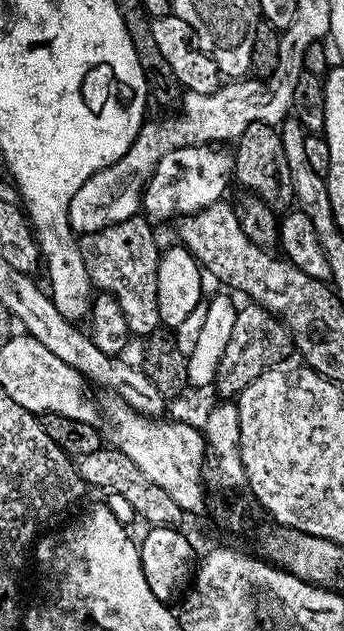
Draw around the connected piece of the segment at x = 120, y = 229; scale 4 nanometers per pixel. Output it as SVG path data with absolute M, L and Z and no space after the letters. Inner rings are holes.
M140 220L124 221L120 225L110 226L99 233L91 234L82 252L93 286L111 295L120 305L120 312L126 319L129 334L136 336L137 333L140 339L144 339L156 329L161 328L158 283L156 282L161 250L156 249L155 235L144 233L148 229L149 222ZM96 247L98 247L98 255L96 255Z

